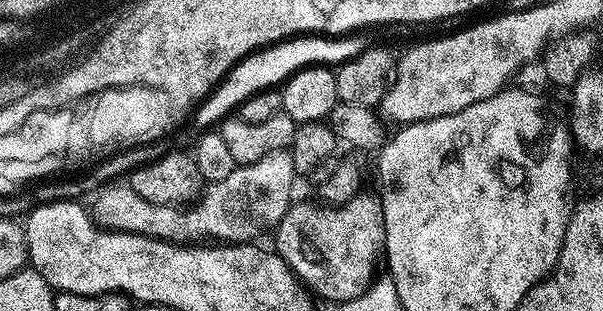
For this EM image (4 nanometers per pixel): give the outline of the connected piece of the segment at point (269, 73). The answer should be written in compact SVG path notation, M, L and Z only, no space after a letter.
M309 33L305 36L292 36L270 47L251 52L241 62L232 67L229 74L196 108L191 122L198 131L210 130L225 119L240 104L257 92L280 86L298 70L308 66L340 65L344 61L357 57L370 48L371 41L363 33L348 33L344 36L320 36Z

